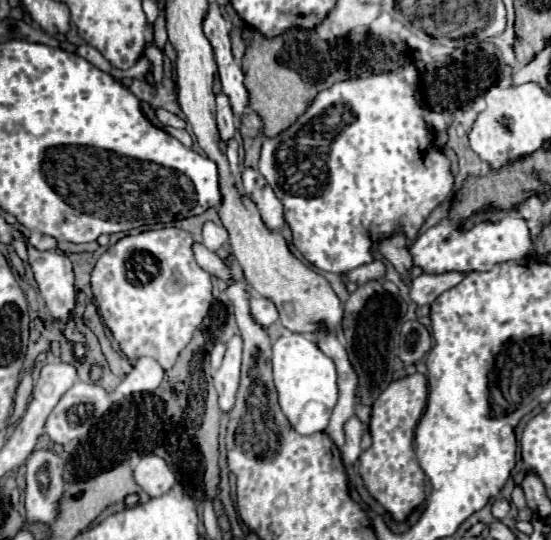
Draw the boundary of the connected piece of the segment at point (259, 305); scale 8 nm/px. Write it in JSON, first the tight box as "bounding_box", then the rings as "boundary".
{"bounding_box":[250,295,278,329],"boundary":[[[260,295],[252,297],[252,299],[250,299],[250,307],[252,307],[254,319],[256,319],[262,327],[266,327],[266,329],[278,319],[278,311],[276,311],[274,303],[272,303],[270,299],[266,299],[266,297],[260,297]]]}

